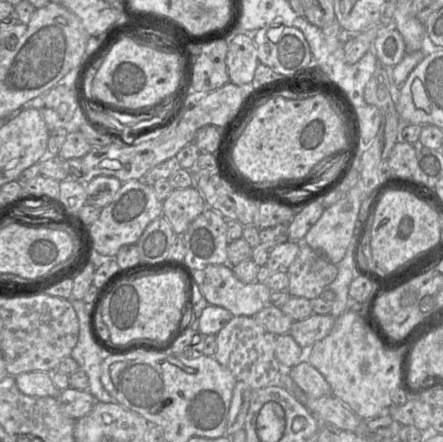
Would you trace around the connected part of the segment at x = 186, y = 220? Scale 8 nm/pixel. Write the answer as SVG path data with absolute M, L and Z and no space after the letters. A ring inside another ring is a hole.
M174 188L162 201L162 215L175 234L182 234L206 207L206 202L197 188Z

